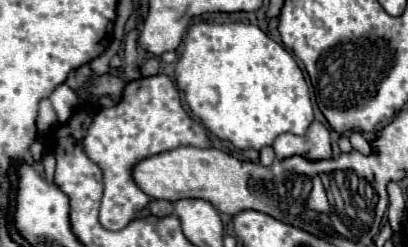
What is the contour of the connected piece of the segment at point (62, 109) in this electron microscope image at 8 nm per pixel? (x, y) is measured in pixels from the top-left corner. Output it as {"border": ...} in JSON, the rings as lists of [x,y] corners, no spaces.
{"border":[[[62,84],[62,86],[58,86],[58,88],[52,92],[50,100],[52,100],[52,106],[54,106],[56,114],[58,114],[58,122],[60,122],[60,124],[66,124],[68,118],[72,116],[72,112],[76,110],[76,104],[78,104],[76,94],[74,94],[66,84]]]}

